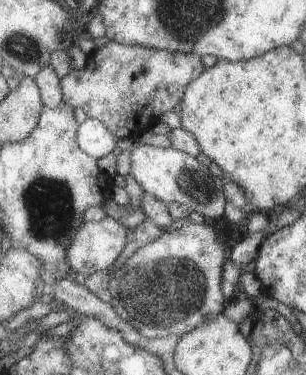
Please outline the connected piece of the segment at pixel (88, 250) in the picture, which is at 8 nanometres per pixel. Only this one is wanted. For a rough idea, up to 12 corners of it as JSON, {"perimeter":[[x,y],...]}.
{"perimeter":[[105,216],[77,230],[67,259],[86,278],[113,266],[127,225]]}

